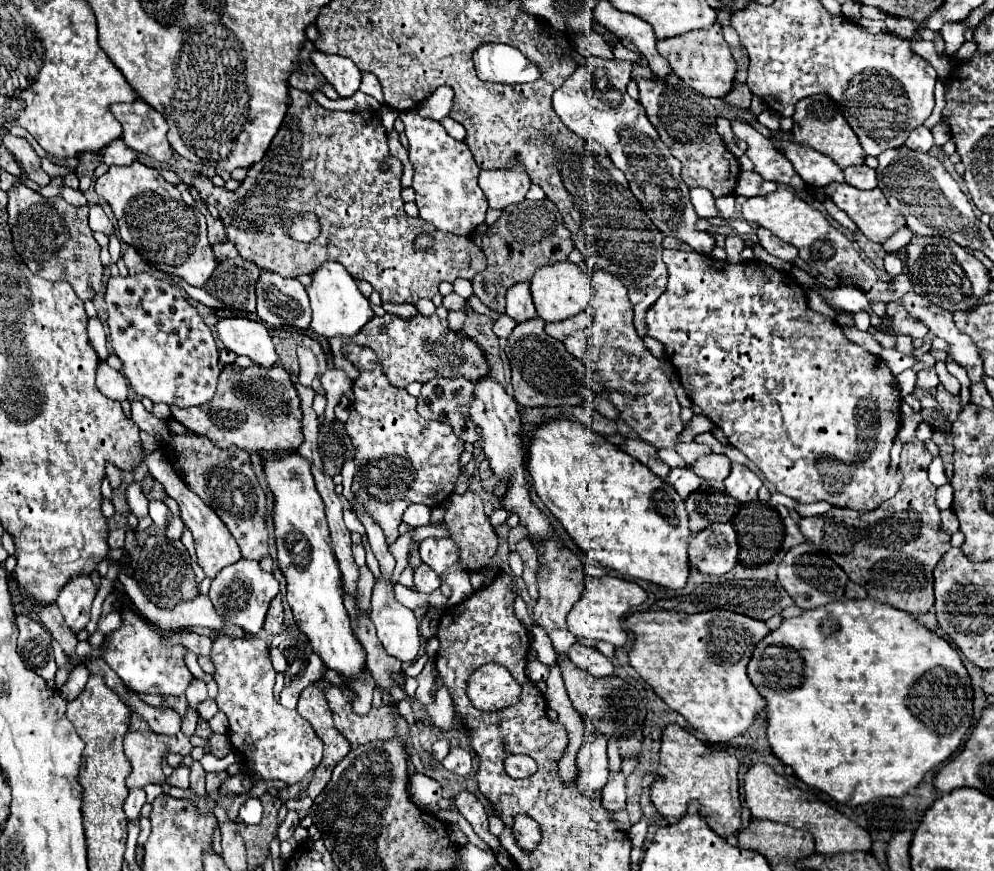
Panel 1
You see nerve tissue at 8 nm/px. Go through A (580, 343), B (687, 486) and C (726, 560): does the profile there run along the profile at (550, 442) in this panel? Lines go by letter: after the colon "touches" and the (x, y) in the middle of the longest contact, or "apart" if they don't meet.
A: apart
B: touches (674, 489)
C: touches (688, 551)

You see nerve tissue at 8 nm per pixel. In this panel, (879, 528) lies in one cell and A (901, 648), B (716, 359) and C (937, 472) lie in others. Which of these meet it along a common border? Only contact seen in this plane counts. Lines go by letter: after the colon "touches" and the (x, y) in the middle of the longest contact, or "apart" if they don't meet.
A: touches (892, 606)
B: touches (896, 492)
C: touches (928, 475)

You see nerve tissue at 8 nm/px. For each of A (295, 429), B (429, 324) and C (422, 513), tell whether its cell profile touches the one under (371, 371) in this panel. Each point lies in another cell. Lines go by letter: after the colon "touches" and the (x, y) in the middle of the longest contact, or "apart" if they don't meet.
A: apart
B: touches (377, 360)
C: touches (412, 504)

